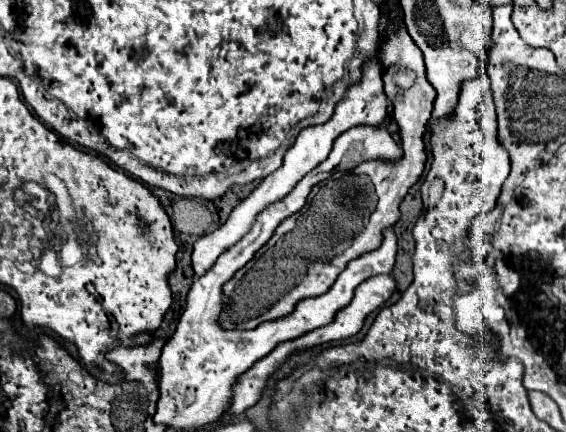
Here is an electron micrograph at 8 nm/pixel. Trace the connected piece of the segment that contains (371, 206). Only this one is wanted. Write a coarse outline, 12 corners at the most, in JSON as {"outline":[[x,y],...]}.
{"outline":[[406,27],[380,47],[402,157],[362,161],[222,287],[222,329],[324,295],[380,247],[426,163],[436,91]]}

